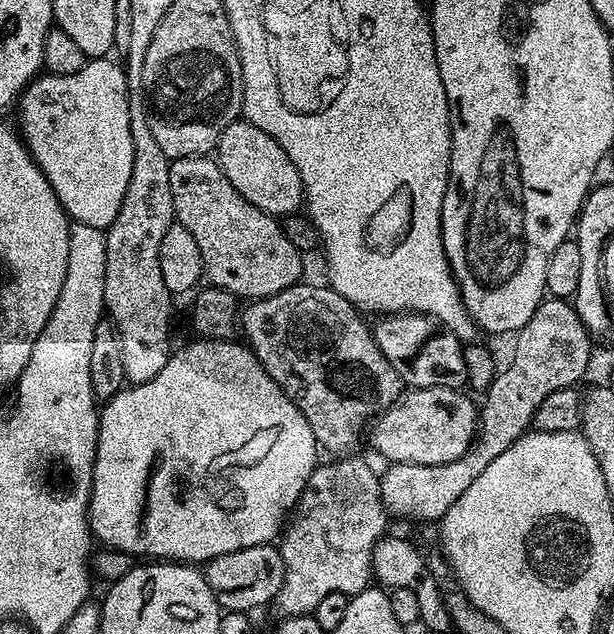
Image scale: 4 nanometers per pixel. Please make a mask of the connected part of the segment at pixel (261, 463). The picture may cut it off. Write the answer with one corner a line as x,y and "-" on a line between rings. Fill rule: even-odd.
192,339
189,345
182,346
177,353
175,350
169,356
166,367
162,367
162,371
158,371
154,379
141,385
125,387
109,401
103,402
99,410
100,430
96,458
92,464
92,491
88,495
88,528
99,544
101,541
101,546
131,554
136,559
163,559
168,563
207,563
228,552
267,545
281,536
286,518
300,502
306,483
316,469
318,446
314,431
310,431
310,423
306,423
306,415
302,415
302,411
298,411
295,403
285,395
284,389
278,387
278,383
274,383
270,375
266,375
262,363
258,363
251,348
237,341

